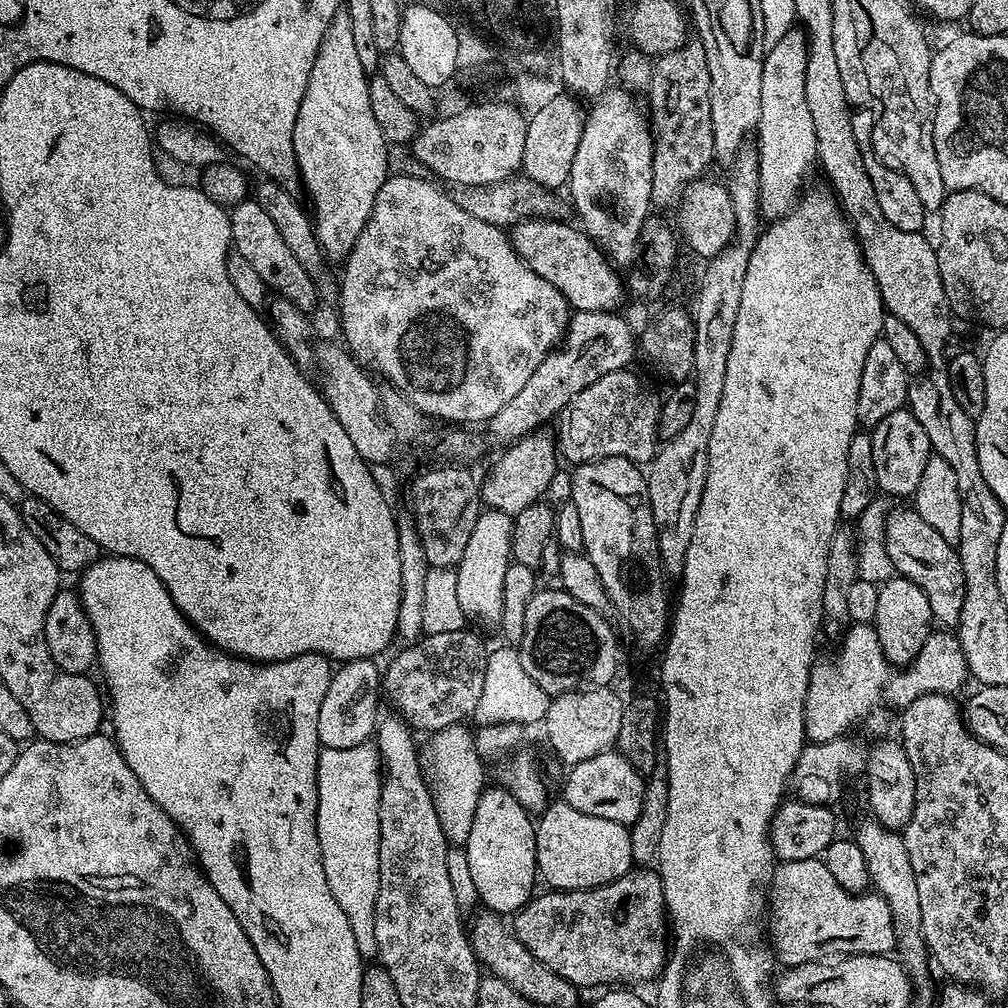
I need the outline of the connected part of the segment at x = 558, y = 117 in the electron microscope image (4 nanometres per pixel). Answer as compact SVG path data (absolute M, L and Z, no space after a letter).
M561 92L543 109L527 119L526 141L523 146L523 175L544 188L557 190L567 185L570 169L574 162L581 131L584 129L585 113L573 95Z

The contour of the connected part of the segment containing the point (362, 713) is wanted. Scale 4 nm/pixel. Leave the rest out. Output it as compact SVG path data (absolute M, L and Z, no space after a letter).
M375 659L345 660L333 671L326 698L322 698L322 710L318 710L318 738L323 747L358 746L375 733L382 704L382 668L376 663Z

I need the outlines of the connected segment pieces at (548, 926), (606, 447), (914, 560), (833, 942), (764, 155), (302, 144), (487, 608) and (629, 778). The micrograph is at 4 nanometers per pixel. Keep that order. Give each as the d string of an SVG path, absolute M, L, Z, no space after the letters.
M648 866L633 867L622 878L600 888L581 892L544 890L515 913L510 927L518 942L552 972L566 978L577 989L604 986L636 986L643 980L655 981L664 971L670 951L670 925L664 907L664 891L659 871Z
M632 370L611 372L598 382L586 386L575 396L558 417L555 443L558 452L572 466L601 460L607 456L621 456L641 466L647 465L658 451L658 418L661 401L632 373Z
M911 507L889 511L884 527L886 554L890 554L893 569L910 582L914 582L926 594L930 602L933 621L940 626L955 626L960 623L964 601L964 579L960 553L953 545L926 526L922 518Z
M823 859L786 861L777 863L772 870L770 887L766 892L766 932L772 935L770 948L781 965L793 968L806 962L827 960L841 956L874 954L882 956L896 947L896 927L890 914L890 906L883 896L872 890L859 894L848 892L825 866Z
M792 27L786 34L782 34L782 38L778 38L778 42L774 42L764 53L764 65L762 66L762 114L758 114L758 122L756 123L756 131L754 133L754 147L756 149L756 157L760 159L758 162L758 170L760 171L760 215L765 221L771 222L778 220L787 212L792 211L801 199L802 191L800 187L804 184L804 179L808 176L812 164L817 163L816 159L816 135L814 134L814 118L810 114L810 105L806 103L806 58L808 57L808 34L799 27Z
M341 10L330 22L318 46L318 54L314 58L314 66L306 82L306 94L302 98L302 106L298 106L298 118L294 122L296 165L300 168L303 191L305 193L308 191L308 196L312 199L310 212L314 217L320 249L329 261L343 261L352 253L353 246L358 242L374 210L374 198L378 190L382 190L384 181L390 175L388 169L390 145L385 140L382 130L378 130L374 110L370 110L369 79L370 76L364 72L361 59L357 55L351 19L346 11Z
M485 509L474 524L462 558L455 569L456 597L467 625L480 632L497 631L502 620L502 591L506 570L512 563L511 530L513 515Z
M607 750L594 755L585 761L571 765L567 769L568 777L564 780L563 803L568 804L574 810L582 810L582 814L590 814L594 818L610 818L610 822L632 825L642 811L642 798L644 797L645 777L636 772L630 762L618 750Z

